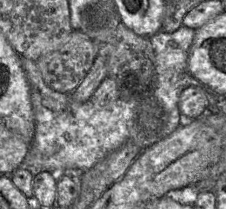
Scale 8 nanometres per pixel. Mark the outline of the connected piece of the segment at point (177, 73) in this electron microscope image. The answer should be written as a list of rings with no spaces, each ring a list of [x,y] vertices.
[[[184,25],[173,33],[161,29],[151,36],[155,53],[152,87],[142,95],[119,98],[102,108],[97,108],[91,100],[76,102],[71,93],[53,90],[44,82],[36,62],[21,57],[30,85],[35,136],[20,167],[33,174],[48,171],[53,174],[70,173],[78,177],[128,142],[144,150],[174,132],[185,121],[178,108],[180,93],[197,82],[188,72],[188,57],[194,36],[195,29]]]

